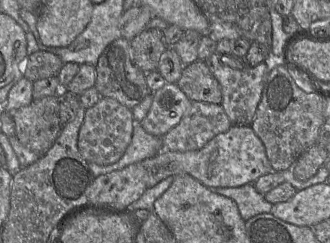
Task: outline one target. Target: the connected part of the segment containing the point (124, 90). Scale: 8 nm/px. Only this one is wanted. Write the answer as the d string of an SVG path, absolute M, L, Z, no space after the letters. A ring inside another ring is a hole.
M123 37L105 48L95 69L94 87L101 98L114 99L132 110L151 93L146 73L133 64L130 41Z

